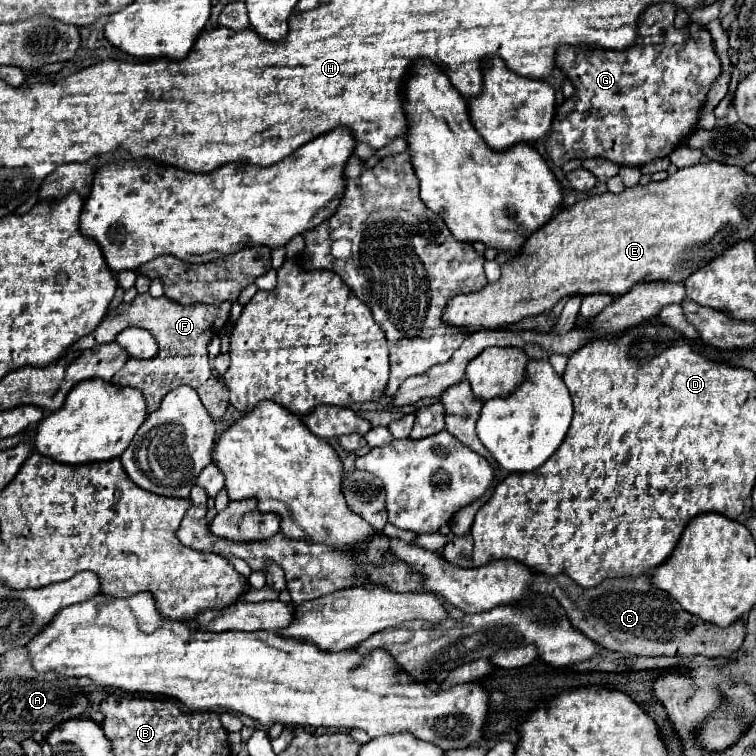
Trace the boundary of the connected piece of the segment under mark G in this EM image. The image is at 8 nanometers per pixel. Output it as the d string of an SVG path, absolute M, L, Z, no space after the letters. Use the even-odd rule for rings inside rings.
M650 4L638 20L636 42L626 50L604 50L600 46L558 48L556 66L572 80L576 96L558 106L552 132L546 138L546 152L556 166L574 158L606 158L618 166L644 166L656 158L666 158L696 128L698 112L722 66L710 32L694 22L690 22L692 26L674 28L674 10L674 4Z

